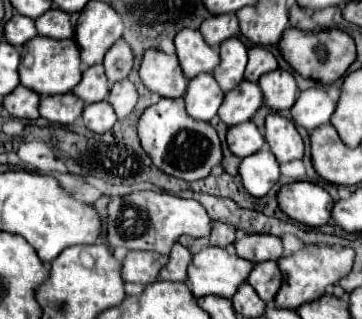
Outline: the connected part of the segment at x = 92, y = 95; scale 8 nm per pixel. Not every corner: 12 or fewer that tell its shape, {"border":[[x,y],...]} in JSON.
{"border":[[104,66],[88,68],[72,90],[86,104],[110,94]]}

